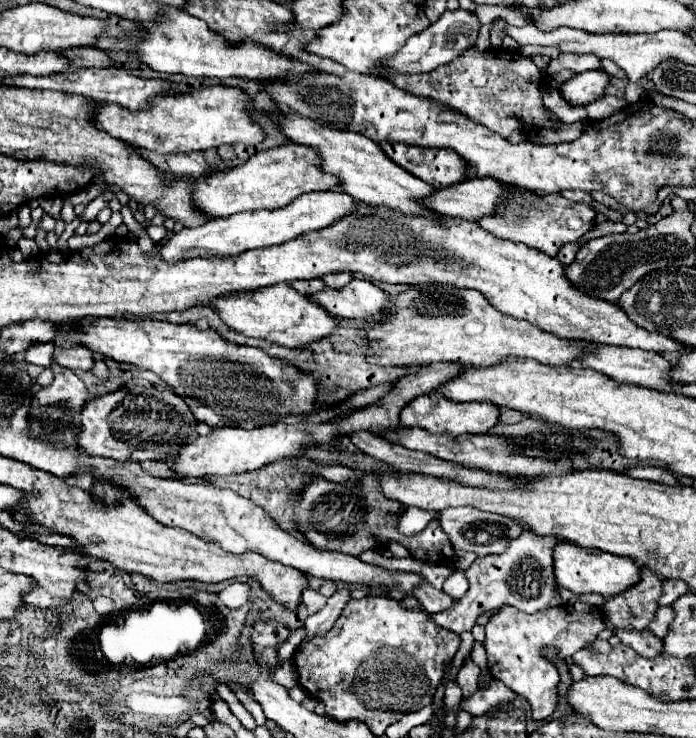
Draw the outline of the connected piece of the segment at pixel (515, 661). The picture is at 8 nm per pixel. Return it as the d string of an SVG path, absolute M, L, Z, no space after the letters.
M564 604L536 614L526 614L512 606L504 606L486 626L488 670L494 678L502 680L510 690L530 702L536 722L546 720L558 706L560 674L550 660L540 656L542 646L554 646L560 650L562 658L570 658L574 652L592 644L600 630L604 630L602 612L590 604Z

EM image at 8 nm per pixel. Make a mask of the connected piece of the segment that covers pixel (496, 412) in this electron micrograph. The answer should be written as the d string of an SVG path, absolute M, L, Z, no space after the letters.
M430 392L424 396L414 398L410 404L404 406L400 414L400 422L406 428L424 428L432 434L448 434L448 436L460 436L460 434L488 434L500 416L500 408L496 404L490 404L488 400L482 402L450 402L440 392Z

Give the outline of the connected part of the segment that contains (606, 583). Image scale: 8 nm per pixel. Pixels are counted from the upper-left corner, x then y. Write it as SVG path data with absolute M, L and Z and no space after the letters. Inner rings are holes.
M558 542L554 546L554 574L560 588L568 588L574 594L596 592L604 598L616 596L626 588L632 588L640 580L640 566L626 556L614 556L608 552L600 552L594 548L580 548L572 542Z

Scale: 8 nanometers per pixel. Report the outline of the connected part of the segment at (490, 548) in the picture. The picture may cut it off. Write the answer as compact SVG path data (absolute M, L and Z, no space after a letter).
M470 506L464 508L446 508L442 512L438 512L436 520L440 522L440 528L450 536L450 542L454 544L454 548L460 550L470 550L476 552L478 556L484 554L500 554L506 550L506 546L510 544L510 540L518 538L520 532L524 530L520 522L500 516L500 514L490 514L490 512L482 512Z

